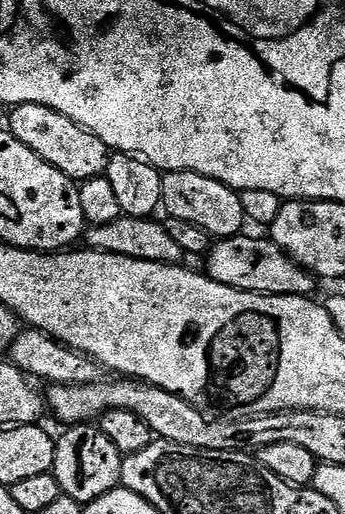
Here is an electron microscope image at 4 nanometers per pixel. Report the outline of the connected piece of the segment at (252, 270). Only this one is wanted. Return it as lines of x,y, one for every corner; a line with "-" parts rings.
246,236
223,237
211,244
209,253
204,257
207,277
216,283
224,283
224,287
249,293
267,293
273,297
304,297
313,294
316,284
314,274
299,267
274,241
257,241
254,237

